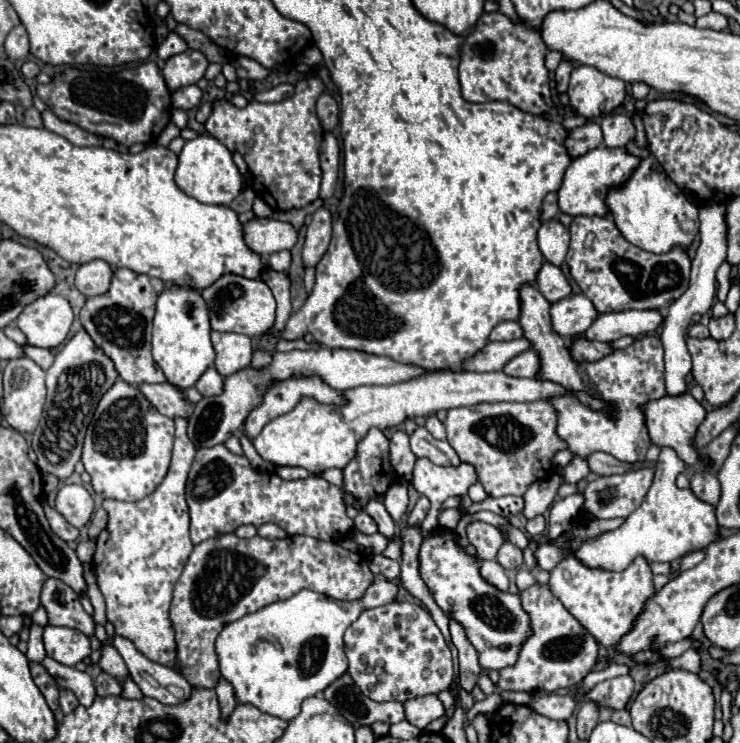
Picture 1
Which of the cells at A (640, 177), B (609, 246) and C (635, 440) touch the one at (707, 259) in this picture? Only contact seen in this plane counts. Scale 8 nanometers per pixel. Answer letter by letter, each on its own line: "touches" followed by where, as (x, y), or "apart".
A: touches (698, 218)
B: touches (685, 289)
C: touches (663, 363)

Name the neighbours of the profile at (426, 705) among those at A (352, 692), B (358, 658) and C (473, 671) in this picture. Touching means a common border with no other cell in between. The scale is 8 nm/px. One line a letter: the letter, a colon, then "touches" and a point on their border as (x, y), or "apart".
A: touches (403, 710)
B: touches (419, 695)
C: apart

